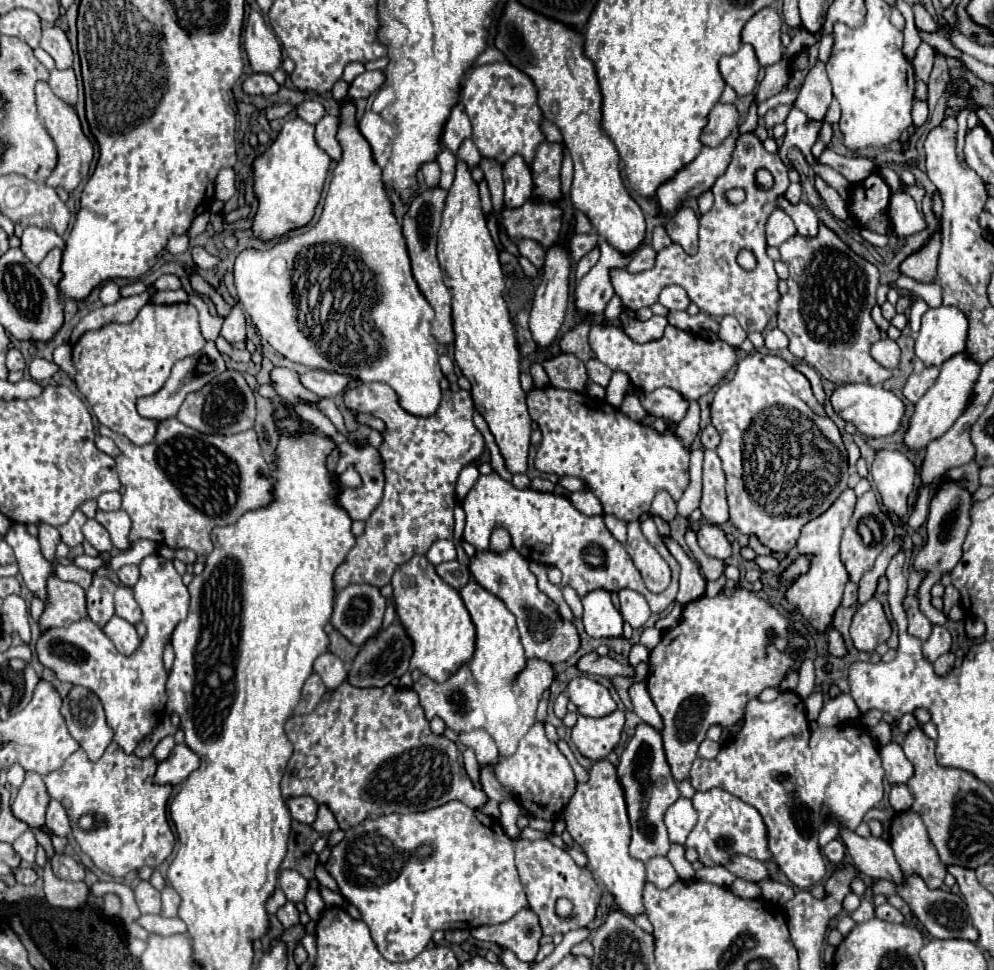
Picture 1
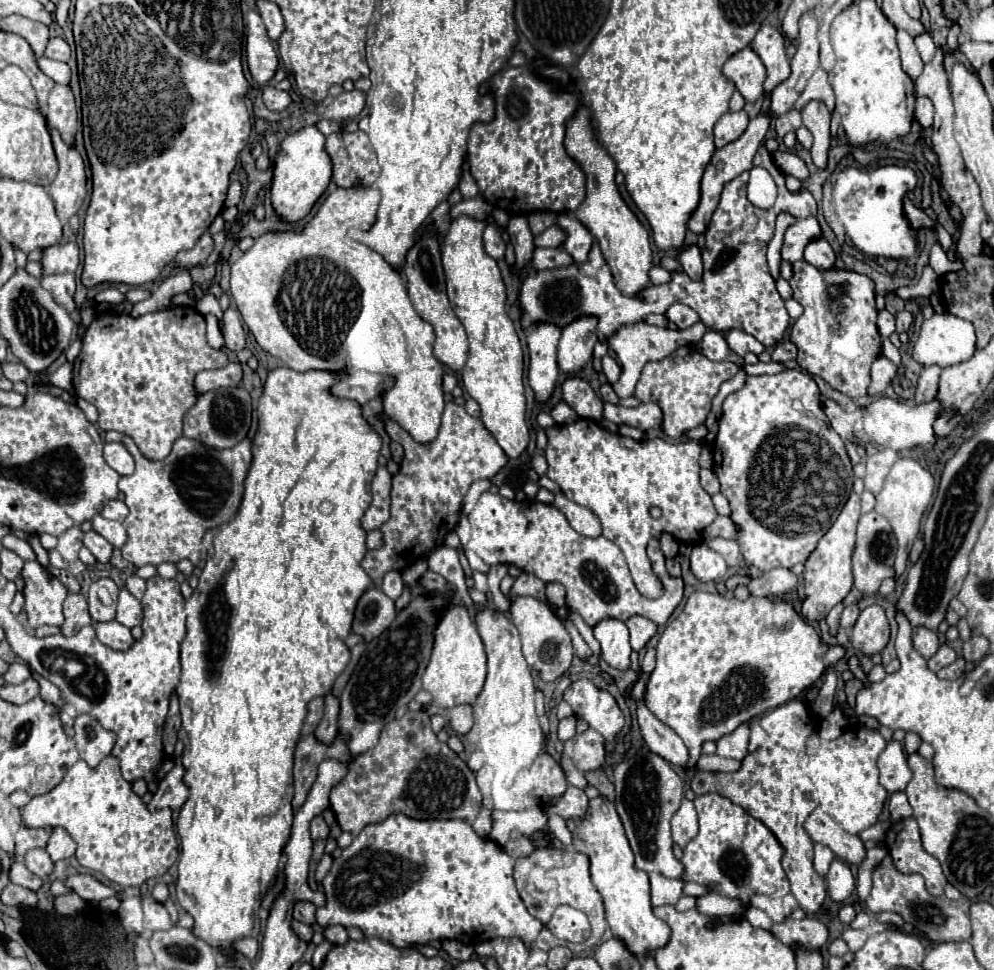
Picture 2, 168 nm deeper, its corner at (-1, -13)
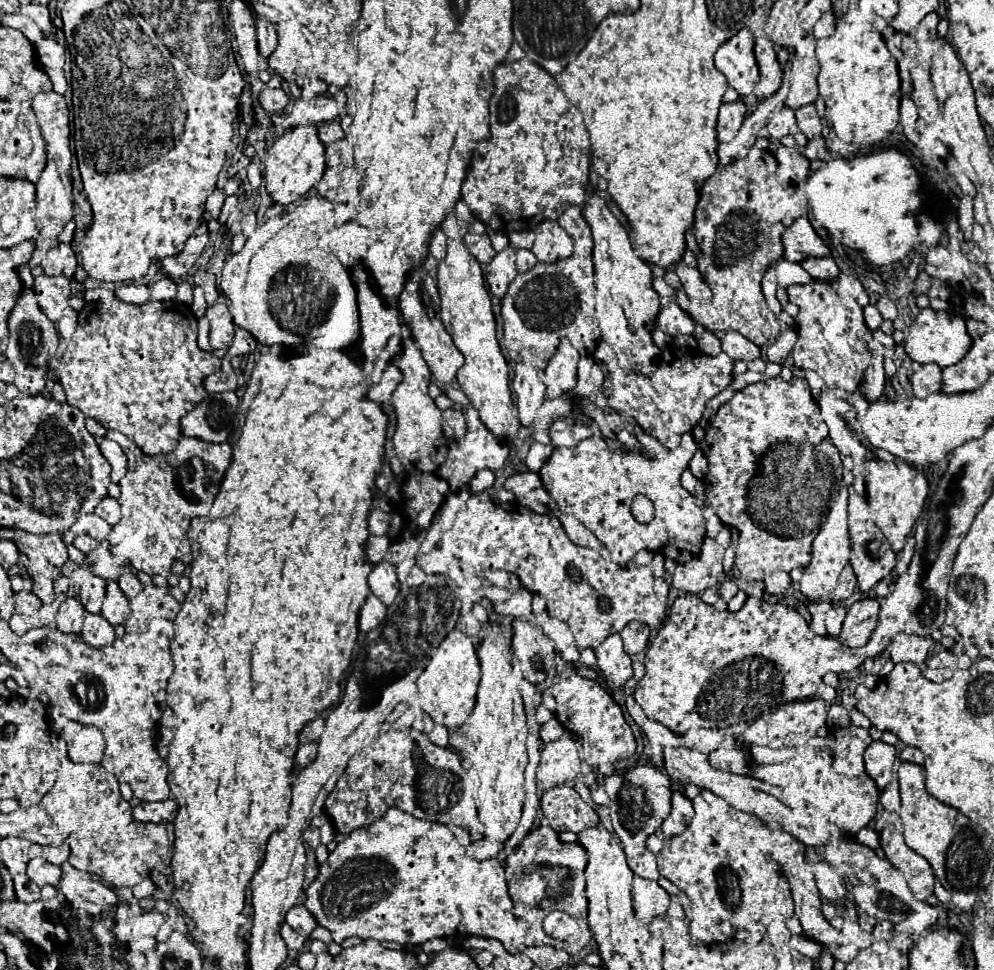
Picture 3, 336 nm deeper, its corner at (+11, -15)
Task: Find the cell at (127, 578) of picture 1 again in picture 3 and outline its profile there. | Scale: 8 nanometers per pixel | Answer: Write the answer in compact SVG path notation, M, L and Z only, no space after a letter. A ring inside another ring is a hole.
M126 571L126 573L118 579L118 587L120 587L120 591L124 593L126 599L132 599L132 597L138 595L140 589L142 589L142 585L140 585L140 581L136 579L136 573L134 573L134 571Z

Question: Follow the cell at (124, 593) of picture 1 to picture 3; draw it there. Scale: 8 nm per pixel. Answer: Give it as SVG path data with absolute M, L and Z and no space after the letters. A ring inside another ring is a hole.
M108 581L106 599L104 599L104 605L102 605L100 615L102 615L108 623L112 623L112 625L124 625L128 613L130 613L128 601L126 601L126 597L122 595L122 591L118 589L118 583L116 583L116 581Z

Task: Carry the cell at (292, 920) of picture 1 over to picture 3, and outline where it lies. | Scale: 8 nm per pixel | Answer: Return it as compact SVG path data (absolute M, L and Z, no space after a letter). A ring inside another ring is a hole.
M288 923L282 925L280 935L282 935L282 939L284 939L284 943L288 945L290 951L296 951L296 953L298 953L298 951L302 951L304 945L306 945L306 939L304 939L302 935L298 935L296 931L292 931L292 927L288 927Z

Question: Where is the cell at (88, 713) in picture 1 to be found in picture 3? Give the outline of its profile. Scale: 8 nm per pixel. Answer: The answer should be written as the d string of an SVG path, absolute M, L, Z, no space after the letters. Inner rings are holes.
M68 723L68 727L64 729L64 739L68 743L68 755L72 761L100 763L104 755L104 737L96 727Z

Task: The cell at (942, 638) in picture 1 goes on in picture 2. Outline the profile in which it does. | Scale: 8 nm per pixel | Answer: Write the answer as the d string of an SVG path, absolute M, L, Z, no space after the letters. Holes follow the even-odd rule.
M944 643L944 645L940 645L938 653L928 659L928 667L930 667L932 671L940 671L942 667L946 667L946 665L950 665L950 663L954 663L954 661L956 661L954 649Z

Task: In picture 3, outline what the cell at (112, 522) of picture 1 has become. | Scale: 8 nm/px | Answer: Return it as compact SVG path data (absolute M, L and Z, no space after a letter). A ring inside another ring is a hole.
M86 513L86 515L80 515L80 519L70 527L70 531L74 535L86 533L86 535L94 537L96 541L104 541L108 537L108 533L110 533L110 525L106 521L102 521L98 515Z

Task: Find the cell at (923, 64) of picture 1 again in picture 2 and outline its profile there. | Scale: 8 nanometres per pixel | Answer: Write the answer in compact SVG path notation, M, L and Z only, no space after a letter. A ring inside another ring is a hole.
M924 33L924 35L916 37L916 39L914 39L914 43L916 43L918 51L920 51L920 57L922 57L922 61L924 61L924 63L932 61L932 57L934 57L934 53L936 53L936 47L934 47L934 41L932 41L932 37L930 37L928 33Z

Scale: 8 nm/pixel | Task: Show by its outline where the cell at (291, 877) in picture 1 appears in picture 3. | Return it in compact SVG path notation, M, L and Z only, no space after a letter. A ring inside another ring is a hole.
M304 905L292 907L292 911L288 911L288 915L286 915L286 923L288 923L296 933L300 933L302 937L308 937L310 931L318 927L316 919L312 919L312 915L304 909Z

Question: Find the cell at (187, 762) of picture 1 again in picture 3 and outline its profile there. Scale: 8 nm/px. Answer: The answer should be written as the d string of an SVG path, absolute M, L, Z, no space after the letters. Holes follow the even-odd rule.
M170 797L156 803L140 803L134 807L134 819L140 823L164 823L174 821L178 813L178 803Z

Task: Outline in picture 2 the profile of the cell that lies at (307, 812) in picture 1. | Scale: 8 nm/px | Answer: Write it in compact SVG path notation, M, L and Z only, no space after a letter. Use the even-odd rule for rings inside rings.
M316 815L312 821L310 821L310 835L312 839L326 839L328 837L328 823L324 821L322 815Z

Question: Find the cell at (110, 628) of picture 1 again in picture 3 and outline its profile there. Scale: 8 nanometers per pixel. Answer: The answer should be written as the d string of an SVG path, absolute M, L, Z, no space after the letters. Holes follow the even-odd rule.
M92 613L86 615L80 635L90 647L106 647L112 645L116 639L114 627L102 615L92 615Z

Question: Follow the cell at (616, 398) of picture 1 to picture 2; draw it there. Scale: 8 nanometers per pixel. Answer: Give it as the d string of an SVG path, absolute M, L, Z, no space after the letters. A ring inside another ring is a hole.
M638 321L638 323L632 323L628 327L620 327L610 339L608 339L608 345L614 349L616 353L616 359L620 361L622 365L622 375L620 379L612 385L612 389L616 391L618 397L632 397L634 395L634 389L636 389L636 383L640 379L640 371L646 363L650 361L662 361L664 357L672 355L676 349L680 347L686 347L686 345L696 345L702 335L706 333L706 327L698 321L694 325L690 325L688 329L664 329L664 327L654 327L654 325L648 325L644 321Z

